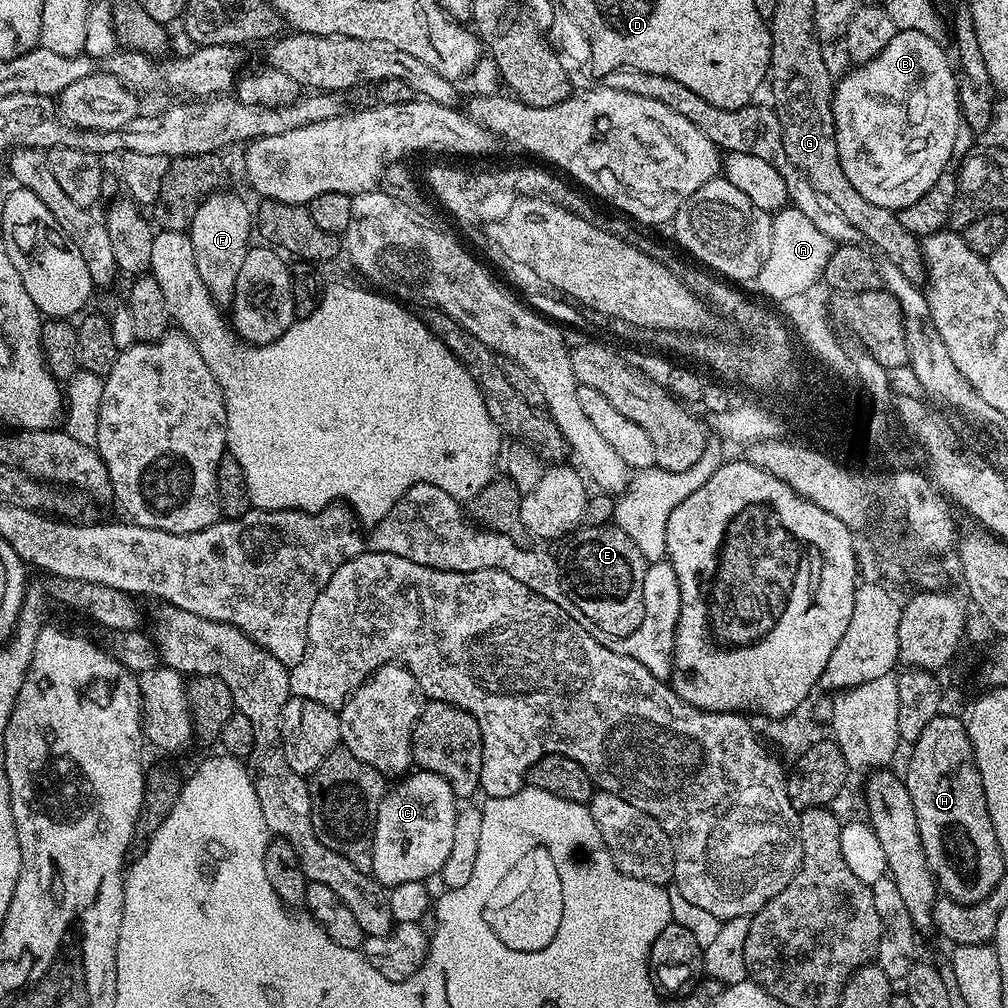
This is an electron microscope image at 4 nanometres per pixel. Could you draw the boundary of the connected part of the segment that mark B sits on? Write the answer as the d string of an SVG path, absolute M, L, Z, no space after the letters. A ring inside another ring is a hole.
M897 31L896 37L890 42L890 46L886 46L886 50L882 50L882 54L878 54L870 62L853 67L851 69L853 72L849 76L844 76L841 80L839 77L835 81L832 112L836 116L838 158L842 162L842 170L848 168L846 178L850 178L854 190L858 190L858 194L862 194L862 198L866 198L866 202L874 202L874 206L886 206L893 210L899 210L910 206L910 202L918 202L918 198L922 198L922 194L926 194L926 190L930 190L930 186L934 186L934 182L938 182L940 175L951 165L948 163L954 160L954 138L962 125L957 88L958 76L954 71L953 61L951 59L948 61L947 54L940 47L941 45L937 41L932 40L924 33Z

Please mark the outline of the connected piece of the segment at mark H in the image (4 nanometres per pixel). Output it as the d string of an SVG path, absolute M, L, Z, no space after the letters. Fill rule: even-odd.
M947 714L936 716L934 722L929 722L926 725L926 730L922 730L922 734L918 734L918 738L911 745L911 748L912 757L908 760L908 773L903 773L902 779L904 785L910 790L910 798L914 802L914 814L918 818L918 834L922 838L922 850L926 854L928 868L936 876L939 891L947 899L957 900L960 904L982 902L982 898L986 898L986 894L990 894L990 890L994 890L994 886L1002 878L1002 874L1006 870L1006 862L1002 858L1002 850L998 846L998 838L994 834L994 822L990 822L990 810L986 806L986 790L984 789L982 774L976 761L976 755L972 749L972 743L968 737L967 723L961 717L959 720L958 717L947 716Z

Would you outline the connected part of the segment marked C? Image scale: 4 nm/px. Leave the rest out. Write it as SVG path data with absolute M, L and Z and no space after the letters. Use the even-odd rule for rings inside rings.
M413 771L385 791L376 815L372 839L374 866L371 875L377 884L392 889L402 882L431 881L441 870L454 846L454 822L458 797L438 774Z

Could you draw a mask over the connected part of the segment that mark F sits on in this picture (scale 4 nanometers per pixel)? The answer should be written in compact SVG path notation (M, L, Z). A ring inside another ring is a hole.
M221 190L206 197L202 206L194 214L187 229L190 242L194 246L194 262L198 266L198 275L205 283L210 298L219 306L228 306L232 302L232 291L238 282L238 270L246 258L250 241L254 236L254 212L240 196Z

